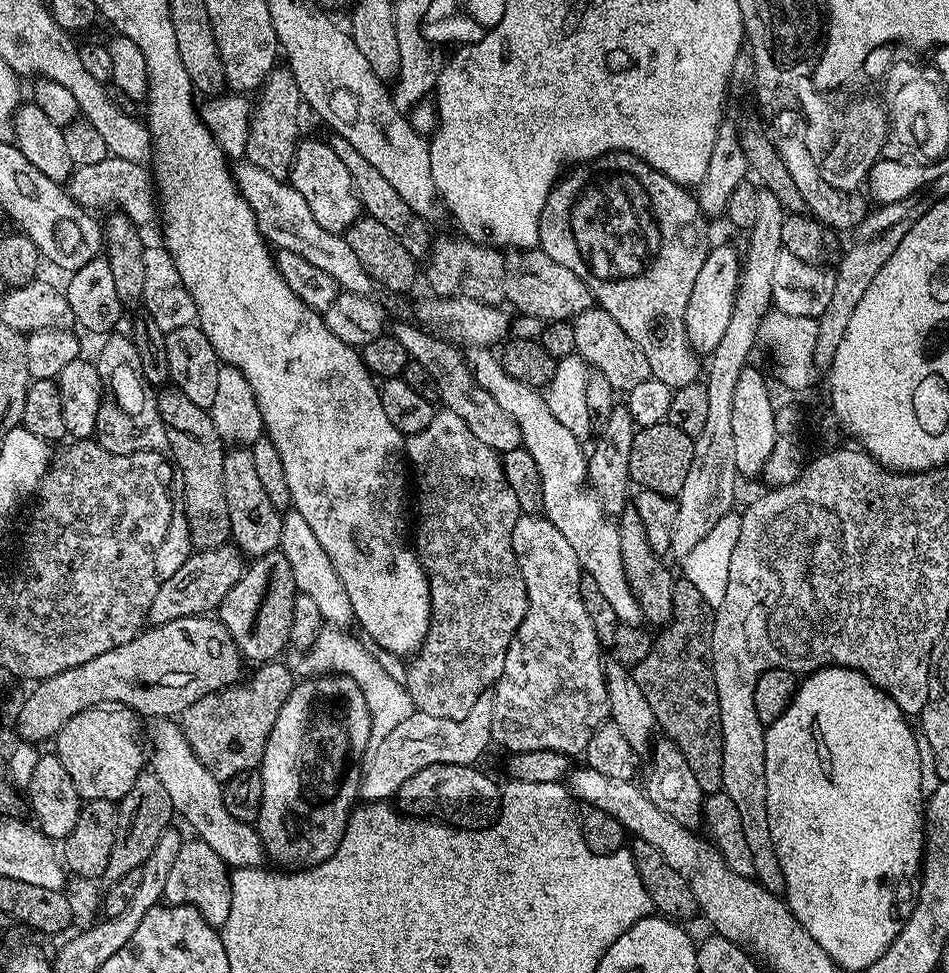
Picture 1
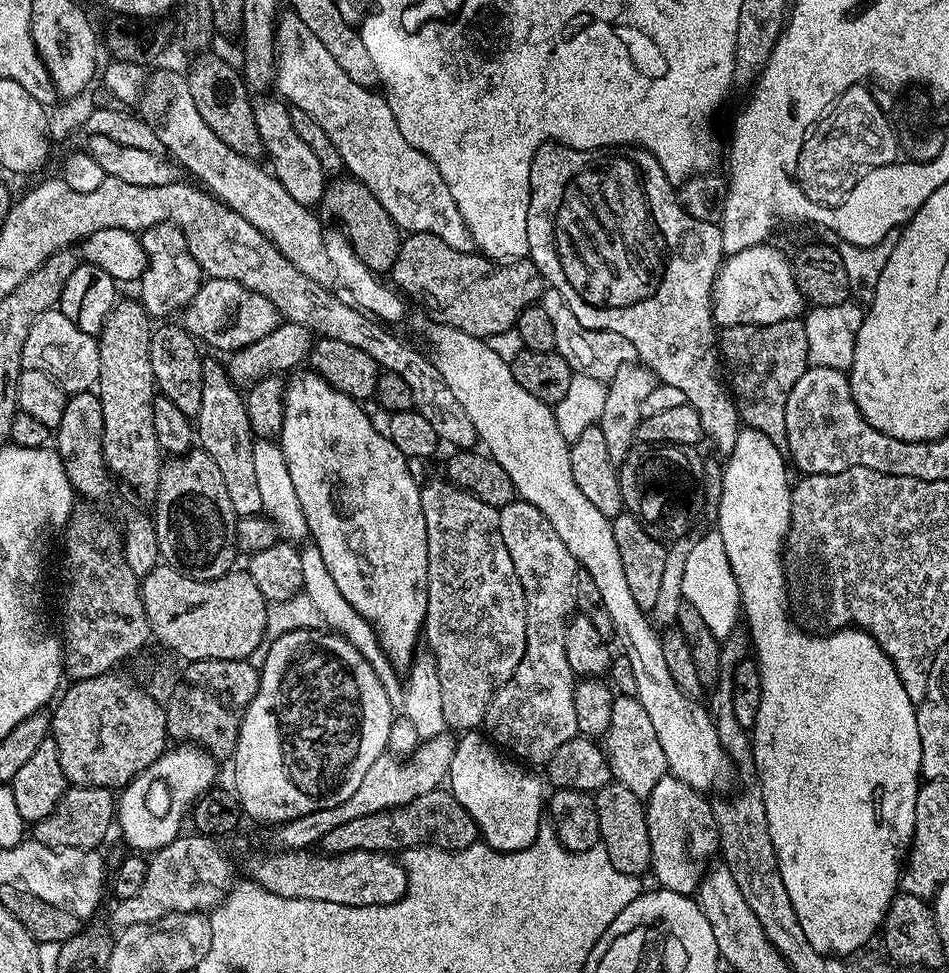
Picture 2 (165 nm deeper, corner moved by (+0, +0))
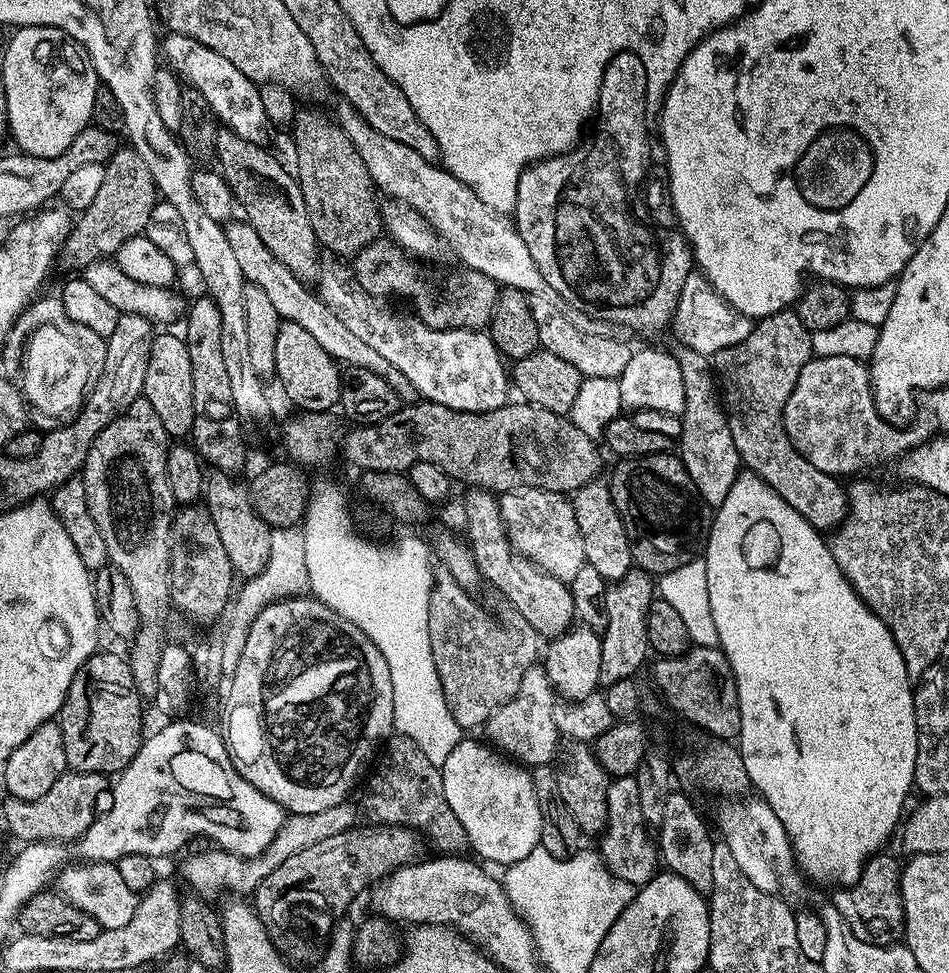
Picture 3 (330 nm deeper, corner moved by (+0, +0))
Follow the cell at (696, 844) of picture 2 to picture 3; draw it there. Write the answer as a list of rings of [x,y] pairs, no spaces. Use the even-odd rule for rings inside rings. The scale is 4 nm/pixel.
[[[635,775],[617,776],[608,785],[608,824],[599,837],[598,855],[605,866],[618,878],[630,882],[633,886],[643,886],[657,875],[658,848],[648,837],[649,829],[644,823],[639,808],[639,790]],[[657,864],[657,868],[656,868]]]

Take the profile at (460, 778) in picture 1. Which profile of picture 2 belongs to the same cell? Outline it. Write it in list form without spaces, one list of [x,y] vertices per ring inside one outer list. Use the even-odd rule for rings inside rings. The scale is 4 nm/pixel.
[[[429,790],[408,804],[397,808],[387,808],[350,822],[342,822],[326,834],[322,842],[325,853],[337,852],[382,852],[396,854],[406,848],[417,848],[420,844],[432,844],[435,848],[445,848],[451,852],[462,850],[477,843],[478,829],[474,818],[452,797],[451,791]]]

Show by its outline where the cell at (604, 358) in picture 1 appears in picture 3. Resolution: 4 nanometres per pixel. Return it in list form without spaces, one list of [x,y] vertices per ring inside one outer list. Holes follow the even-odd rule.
[[[533,295],[531,302],[534,323],[538,325],[540,348],[543,351],[558,354],[558,358],[570,362],[570,366],[578,369],[581,377],[584,378],[610,378],[614,380],[622,374],[622,370],[626,370],[626,362],[630,362],[634,351],[633,345],[628,345],[624,340],[615,340],[615,335],[612,334],[595,336],[578,330],[578,326],[574,326],[572,316],[568,314],[564,316],[565,309],[551,295]]]

